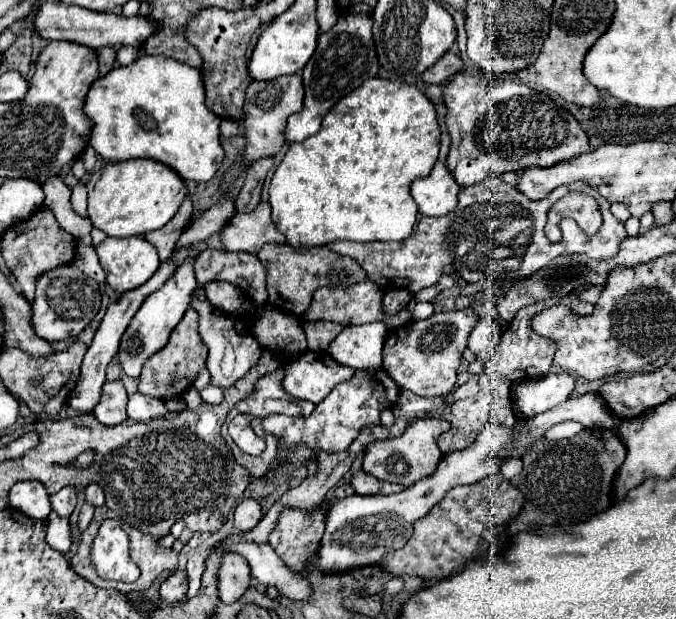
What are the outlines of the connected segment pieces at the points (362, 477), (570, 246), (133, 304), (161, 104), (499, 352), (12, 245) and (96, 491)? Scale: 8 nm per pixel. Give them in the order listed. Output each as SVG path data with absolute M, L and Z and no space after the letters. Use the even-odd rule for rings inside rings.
M359 470L351 476L351 486L355 488L355 494L379 494L381 480L377 480L375 476Z
M489 176L487 180L483 180L483 182L475 184L475 186L461 188L459 204L447 218L423 218L419 222L419 226L417 226L417 232L413 236L409 236L407 240L399 242L399 246L395 246L395 248L387 248L387 246L391 246L391 242L349 242L349 240L329 242L325 246L329 250L335 250L337 254L351 256L353 260L357 260L363 266L363 270L367 272L369 280L375 282L381 290L387 290L387 288L399 290L401 288L401 290L409 290L409 292L417 294L419 290L435 284L441 278L443 266L447 266L447 264L453 264L457 268L457 272L463 276L465 282L479 282L483 278L495 278L495 276L499 276L499 280L521 280L521 278L533 276L547 262L551 262L553 258L563 256L563 254L587 254L591 258L611 258L611 256L615 256L619 252L619 244L625 238L627 238L625 224L619 222L611 214L609 202L595 188L587 186L585 182L573 182L569 186L559 186L543 202L531 202L531 200L523 198L523 194L519 194L511 184L505 184L499 176ZM567 192L581 192L581 194L593 196L601 204L603 226L601 226L599 234L595 234L591 238L569 238L569 240L561 240L561 242L553 244L545 236L543 226L547 222L547 212L551 210L551 206L559 198L563 198Z
M169 260L169 262L163 262L163 264L159 266L159 270L149 278L149 282L145 282L143 286L139 286L139 288L135 288L135 290L125 292L117 302L109 304L109 308L107 308L107 312L105 312L105 318L101 320L101 324L99 324L99 328L97 328L97 332L95 332L95 338L93 338L93 342L91 342L91 346L89 346L85 358L83 358L79 382L75 384L75 388L73 388L71 394L69 394L69 400L67 400L69 408L73 408L73 410L77 410L77 412L87 412L87 414L95 410L95 406L99 404L99 398L101 398L101 386L103 386L103 382L105 382L105 368L107 368L107 364L111 362L111 358L113 358L113 356L117 354L117 350L119 350L121 334L123 334L125 328L129 326L133 314L135 314L137 308L143 304L143 300L145 300L153 290L157 290L157 288L175 272L175 268L177 268L177 264L173 264L171 260Z
M141 56L129 66L113 68L111 74L107 74L107 78L99 78L93 82L87 94L85 112L95 122L89 146L93 146L95 152L107 160L119 162L131 158L151 158L175 170L185 182L209 182L221 166L223 160L223 146L219 140L221 118L205 106L201 72L187 64L175 62L173 58Z
M549 300L547 302L537 302L533 306L525 306L517 312L515 320L509 324L509 328L503 332L501 336L501 342L499 346L493 350L491 358L487 360L485 364L485 370L487 372L499 372L503 376L507 376L509 380L513 382L519 382L519 380L527 380L527 378L539 378L539 376L545 376L549 370L551 370L551 364L553 364L553 356L555 356L555 342L551 342L549 338L541 338L537 336L533 330L531 330L531 320L535 314L539 314L543 308L549 306Z
M41 208L29 220L23 220L23 222L11 226L3 234L1 246L3 246L3 258L9 266L9 270L13 272L13 276L17 278L17 282L23 290L23 296L29 302L35 296L35 278L39 274L43 274L43 270L51 270L55 266L69 264L75 256L75 238L59 228L55 216L47 208Z
M95 482L87 486L85 498L87 498L87 502L93 504L93 506L103 506L103 504L105 504L105 502L103 502L103 490L101 490L101 486L95 484Z

